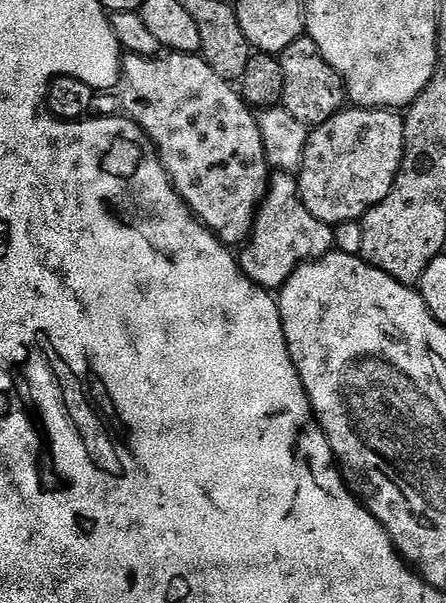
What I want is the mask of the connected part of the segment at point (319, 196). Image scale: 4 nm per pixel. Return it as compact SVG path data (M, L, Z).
M343 108L324 124L309 131L302 166L296 171L298 197L304 208L330 227L341 222L357 222L368 213L392 188L402 163L404 152L403 115L385 108Z

